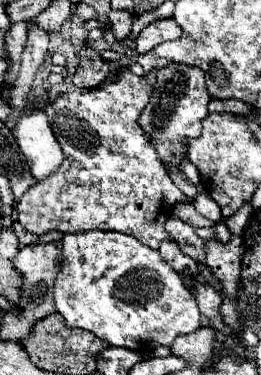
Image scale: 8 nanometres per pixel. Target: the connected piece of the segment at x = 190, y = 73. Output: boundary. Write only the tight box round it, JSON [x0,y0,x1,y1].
[138,64,210,174]

